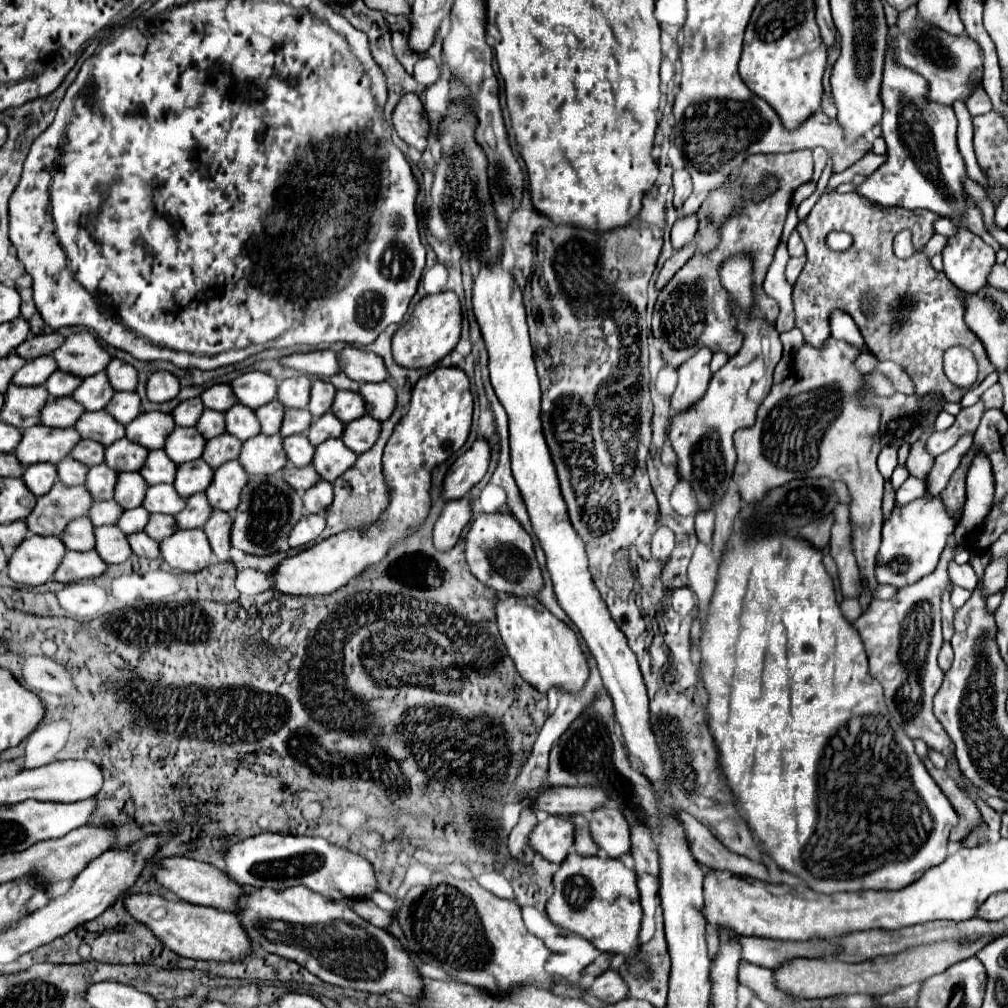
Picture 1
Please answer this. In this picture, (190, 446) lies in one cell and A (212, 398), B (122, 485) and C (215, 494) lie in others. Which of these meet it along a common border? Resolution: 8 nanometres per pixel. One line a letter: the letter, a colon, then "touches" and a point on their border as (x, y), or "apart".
A: apart
B: apart
C: apart

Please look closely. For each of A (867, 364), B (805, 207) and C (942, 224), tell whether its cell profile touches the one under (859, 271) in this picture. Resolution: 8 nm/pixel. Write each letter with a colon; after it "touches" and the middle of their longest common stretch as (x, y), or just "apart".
A: touches (873, 354)
B: touches (812, 208)
C: touches (932, 225)

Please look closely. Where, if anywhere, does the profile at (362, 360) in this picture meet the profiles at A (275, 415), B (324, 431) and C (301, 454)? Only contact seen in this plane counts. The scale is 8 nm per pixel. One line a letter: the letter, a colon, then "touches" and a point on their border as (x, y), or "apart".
A: apart
B: apart
C: apart

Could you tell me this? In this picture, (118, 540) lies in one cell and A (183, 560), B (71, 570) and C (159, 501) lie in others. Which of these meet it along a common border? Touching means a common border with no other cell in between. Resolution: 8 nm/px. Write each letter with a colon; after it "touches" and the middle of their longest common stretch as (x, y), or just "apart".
A: apart
B: touches (101, 556)
C: apart

